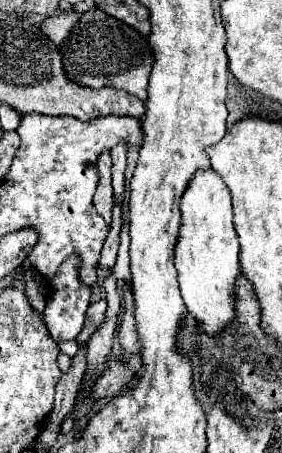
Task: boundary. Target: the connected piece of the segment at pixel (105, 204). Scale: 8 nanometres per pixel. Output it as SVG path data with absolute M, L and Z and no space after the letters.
M103 153L97 161L99 167L99 185L93 197L97 213L111 225L111 211L113 211L113 189L111 189L111 155Z

